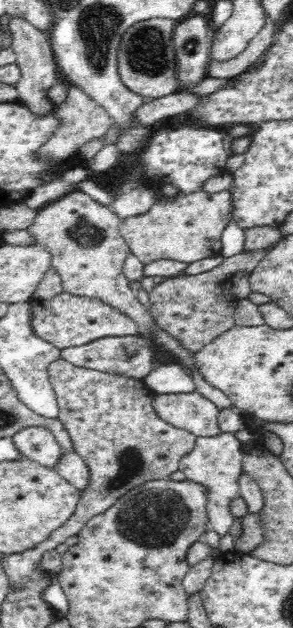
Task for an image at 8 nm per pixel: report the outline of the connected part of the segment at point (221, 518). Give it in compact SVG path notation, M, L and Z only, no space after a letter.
M228 432L214 437L197 437L196 447L179 463L179 470L185 473L190 481L208 488L208 529L221 536L230 532L235 522L236 517L232 515L229 507L232 499L239 496L238 477L243 469L243 455L243 443L236 437L236 432Z

